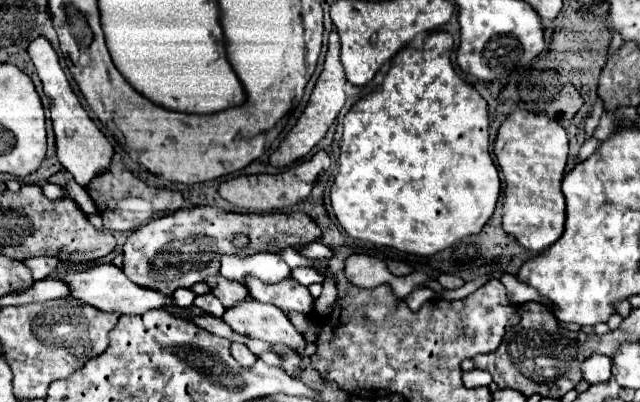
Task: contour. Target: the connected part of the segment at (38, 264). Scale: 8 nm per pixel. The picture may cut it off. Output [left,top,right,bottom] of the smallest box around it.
[22,256,60,280]

